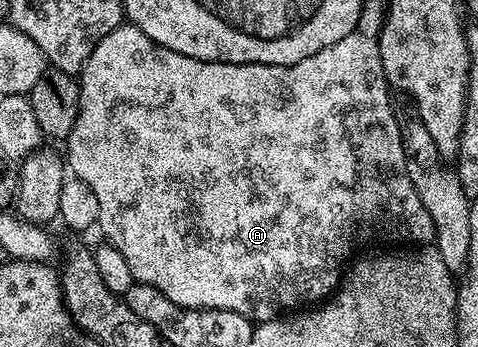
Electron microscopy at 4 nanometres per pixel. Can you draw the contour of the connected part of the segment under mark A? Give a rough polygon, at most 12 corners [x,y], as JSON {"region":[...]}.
{"region":[[125,21],[68,170],[134,280],[254,324],[429,245],[372,34]]}

